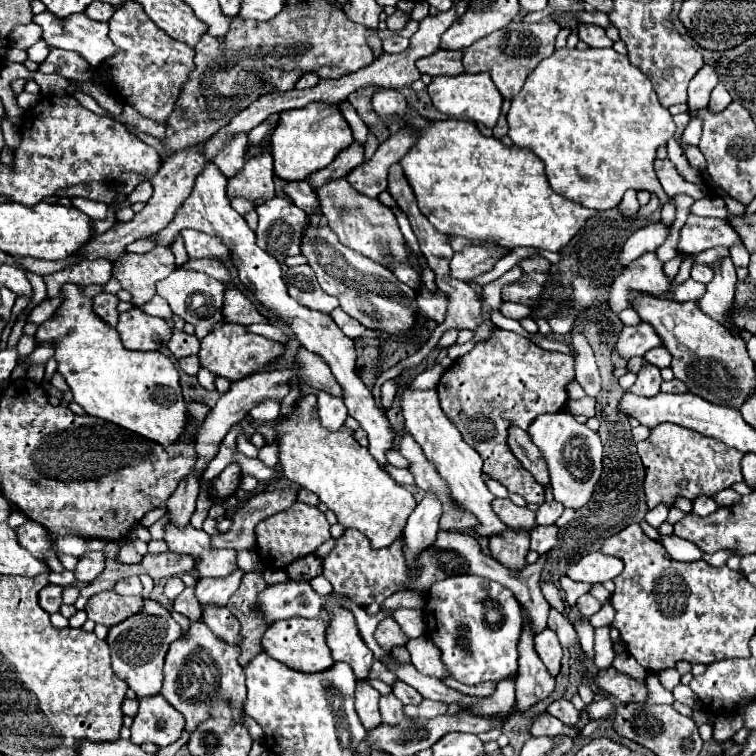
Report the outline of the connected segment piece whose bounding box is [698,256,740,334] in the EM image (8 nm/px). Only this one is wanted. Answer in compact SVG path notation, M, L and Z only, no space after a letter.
M726 256L726 258L718 260L712 266L712 270L714 270L714 278L706 286L708 290L706 290L704 298L698 302L698 306L710 318L718 320L722 326L726 326L728 330L732 330L734 334L740 334L730 324L730 306L732 306L732 298L734 298L734 286L738 282L734 262L732 262L730 256Z

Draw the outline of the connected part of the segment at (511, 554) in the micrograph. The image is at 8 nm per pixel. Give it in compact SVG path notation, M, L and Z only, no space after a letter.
M506 528L504 532L494 534L490 538L492 556L504 566L510 566L512 570L522 570L526 566L528 546L530 546L530 532L520 528Z

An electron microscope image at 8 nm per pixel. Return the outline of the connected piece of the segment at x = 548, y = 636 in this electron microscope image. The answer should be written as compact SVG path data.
M548 628L542 634L536 634L534 646L536 646L536 652L538 652L540 660L546 664L548 672L552 676L558 676L560 660L562 660L562 646L558 642L558 636Z

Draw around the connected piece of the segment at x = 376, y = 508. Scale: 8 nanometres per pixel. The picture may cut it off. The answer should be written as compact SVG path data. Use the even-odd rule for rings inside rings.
M304 394L296 404L294 414L286 422L278 422L278 442L284 476L314 492L320 502L336 514L344 528L360 530L374 550L386 548L400 538L406 518L416 508L412 492L396 484L390 474L370 458L368 450L354 440L352 430L342 426L338 434L326 434L326 430L318 426L316 396Z

